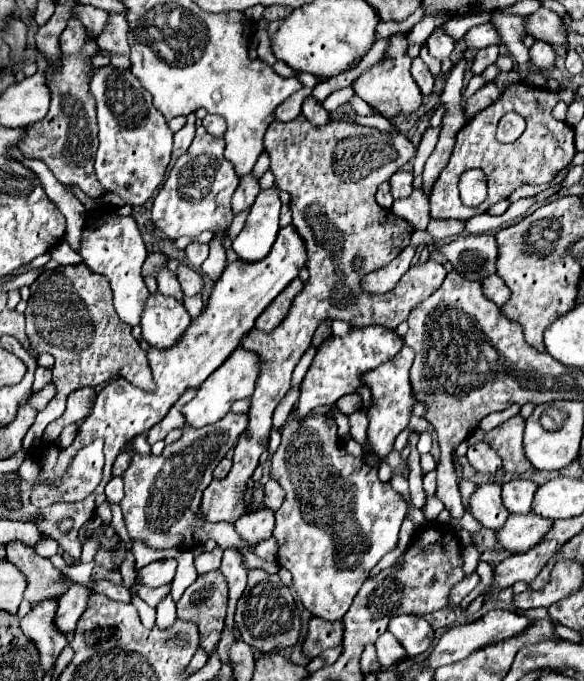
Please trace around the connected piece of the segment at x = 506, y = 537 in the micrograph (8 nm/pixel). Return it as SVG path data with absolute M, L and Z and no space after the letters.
M511 513L509 519L505 521L505 527L495 531L495 537L501 549L511 553L525 553L545 537L551 525L553 523L549 519L541 519L531 513L525 515Z

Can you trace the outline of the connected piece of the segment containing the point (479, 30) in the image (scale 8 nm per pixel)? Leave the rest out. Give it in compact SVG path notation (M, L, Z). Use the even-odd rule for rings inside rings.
M491 23L477 25L477 27L469 29L465 33L465 41L467 41L469 49L483 49L483 47L489 47L489 45L501 45L499 33L495 31L495 27Z

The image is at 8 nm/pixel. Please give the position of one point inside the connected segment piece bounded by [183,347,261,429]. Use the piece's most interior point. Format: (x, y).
(235, 379)

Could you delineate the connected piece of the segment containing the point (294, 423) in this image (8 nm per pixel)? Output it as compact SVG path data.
M329 409L327 413L313 413L313 415L307 415L307 417L303 417L303 419L287 419L287 423L285 423L283 429L281 429L281 445L279 445L279 449L275 451L275 455L271 457L271 479L275 479L275 481L285 489L285 501L283 501L281 509L277 509L277 513L275 513L277 523L275 523L273 535L275 535L277 541L279 541L277 563L279 563L281 567L285 567L285 569L291 571L291 575L293 575L293 587L295 587L299 599L303 601L303 605L305 605L313 615L317 615L317 617L321 617L321 619L339 621L339 619L343 619L343 615L349 611L351 601L355 599L355 595L357 595L357 591L361 589L363 581L367 579L369 571L383 559L385 553L389 553L389 551L393 551L393 549L397 547L397 543L399 543L399 529L401 529L401 523L403 523L403 519L405 519L405 515L407 515L407 503L401 499L401 495L399 495L397 491L391 489L389 483L379 481L377 469L369 467L363 459L359 459L359 457L355 457L355 455L351 455L351 453L345 451L345 443L337 437L337 427L335 427L335 423L327 423L327 417L329 417L331 413L333 413L333 409Z

